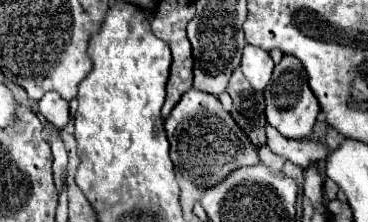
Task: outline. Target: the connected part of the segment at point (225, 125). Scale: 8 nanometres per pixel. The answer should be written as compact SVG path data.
M191 88L165 120L165 132L171 144L171 160L179 174L199 188L209 188L221 182L231 170L259 162L257 148L245 138L221 102L205 92Z

